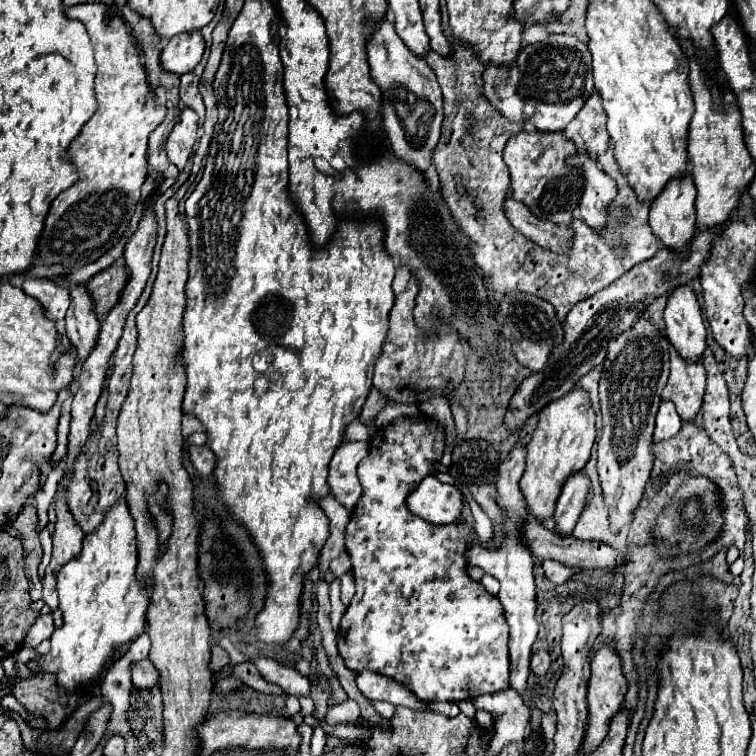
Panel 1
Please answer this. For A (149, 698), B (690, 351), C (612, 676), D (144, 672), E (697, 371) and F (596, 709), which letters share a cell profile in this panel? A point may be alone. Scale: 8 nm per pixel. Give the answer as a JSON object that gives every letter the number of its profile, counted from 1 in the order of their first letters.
{"A":1,"B":2,"C":3,"D":4,"E":5,"F":3}

